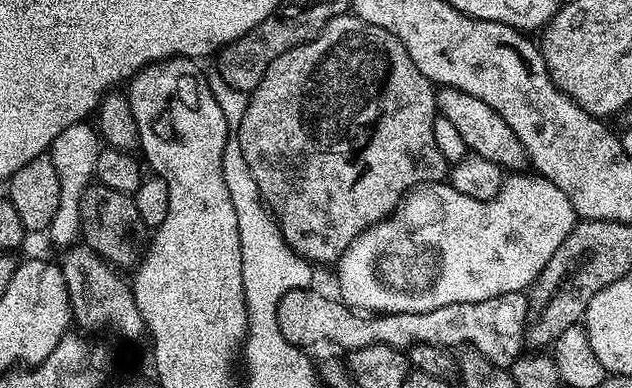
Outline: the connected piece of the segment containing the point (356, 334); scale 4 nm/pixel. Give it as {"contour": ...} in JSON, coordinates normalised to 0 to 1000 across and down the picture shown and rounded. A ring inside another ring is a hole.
{"contour":[[[494,742],[464,745],[438,789],[438,840],[445,863],[464,892],[492,897],[500,887],[525,887],[544,907],[604,887],[644,905],[658,884],[687,892],[744,894],[772,923],[785,946],[805,951],[829,902],[835,827],[835,765],[828,750],[794,755],[766,776],[729,776],[677,807],[623,807],[573,812],[530,765],[519,768]]]}

